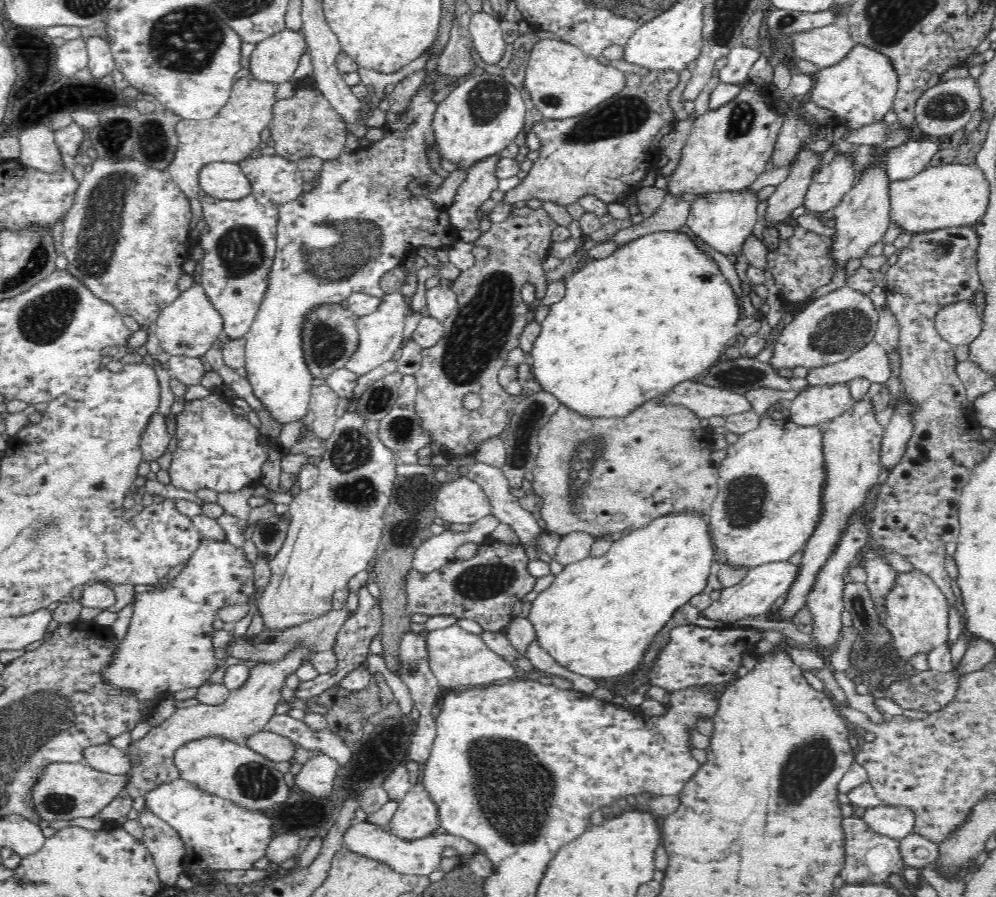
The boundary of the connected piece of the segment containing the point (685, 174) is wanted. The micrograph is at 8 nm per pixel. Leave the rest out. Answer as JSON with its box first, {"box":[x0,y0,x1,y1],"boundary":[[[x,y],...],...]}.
{"box":[666,82,783,199],"boundary":[[[748,82],[730,102],[694,120],[690,135],[680,150],[680,162],[667,179],[666,193],[680,199],[684,194],[732,193],[746,189],[766,171],[766,159],[783,122],[783,117],[767,104],[760,85]]]}

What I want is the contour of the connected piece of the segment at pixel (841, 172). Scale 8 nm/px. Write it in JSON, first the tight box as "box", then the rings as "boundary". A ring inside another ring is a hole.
{"box":[802,156,854,214],"boundary":[[[835,156],[814,174],[802,200],[802,208],[810,214],[828,212],[841,204],[854,186],[853,168],[849,156]]]}

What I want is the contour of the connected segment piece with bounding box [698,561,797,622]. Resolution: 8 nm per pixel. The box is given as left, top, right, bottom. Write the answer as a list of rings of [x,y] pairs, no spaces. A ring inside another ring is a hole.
[[[789,561],[750,568],[744,574],[744,578],[740,578],[740,582],[722,588],[718,591],[718,596],[706,608],[698,608],[698,618],[710,620],[710,622],[740,622],[746,618],[765,615],[766,612],[773,610],[776,600],[784,596],[796,569],[797,566]]]

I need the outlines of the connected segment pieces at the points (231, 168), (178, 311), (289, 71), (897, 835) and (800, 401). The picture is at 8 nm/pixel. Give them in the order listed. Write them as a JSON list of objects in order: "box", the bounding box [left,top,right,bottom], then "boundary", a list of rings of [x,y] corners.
[{"box":[199,161,251,200],"boundary":[[[214,161],[199,174],[199,188],[220,200],[241,200],[251,193],[251,182],[238,163]]]},{"box":[153,283,222,357],"boundary":[[[200,283],[193,284],[158,312],[153,335],[168,354],[201,357],[216,338],[222,337],[221,318],[213,310]]]},{"box":[248,30,307,84],"boundary":[[[282,30],[258,41],[248,56],[248,72],[258,82],[282,84],[291,82],[299,56],[307,52],[300,32]]]},{"box":[856,805,914,841],"boundary":[[[887,805],[858,808],[856,816],[872,832],[896,841],[910,834],[914,819],[914,815],[905,807]]]},{"box":[786,384,853,426],"boundary":[[[847,384],[834,386],[808,386],[786,402],[788,418],[796,426],[823,426],[835,416],[840,416],[853,404]]]}]

